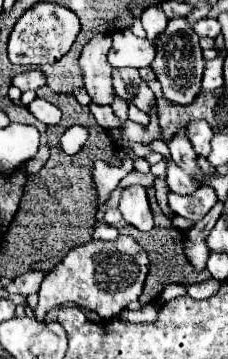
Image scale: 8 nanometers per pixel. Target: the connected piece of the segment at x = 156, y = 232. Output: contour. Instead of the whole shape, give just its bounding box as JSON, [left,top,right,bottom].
[120,199,210,305]

